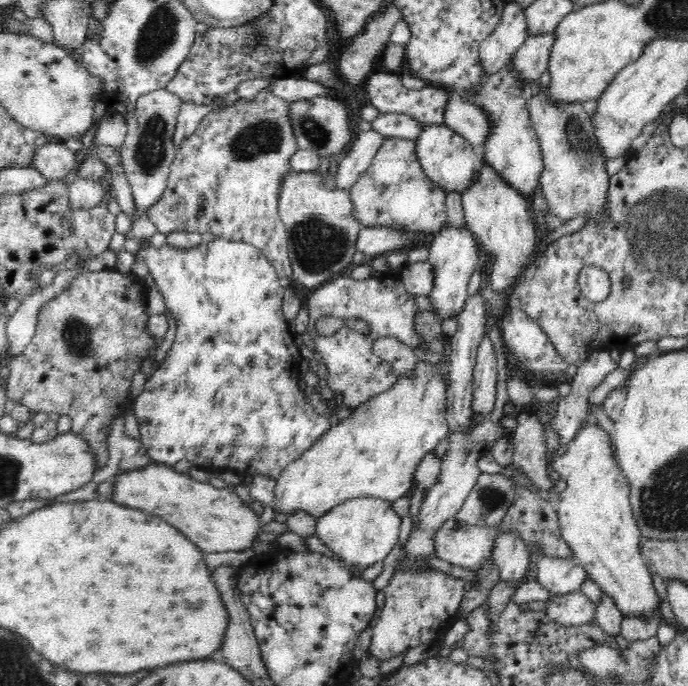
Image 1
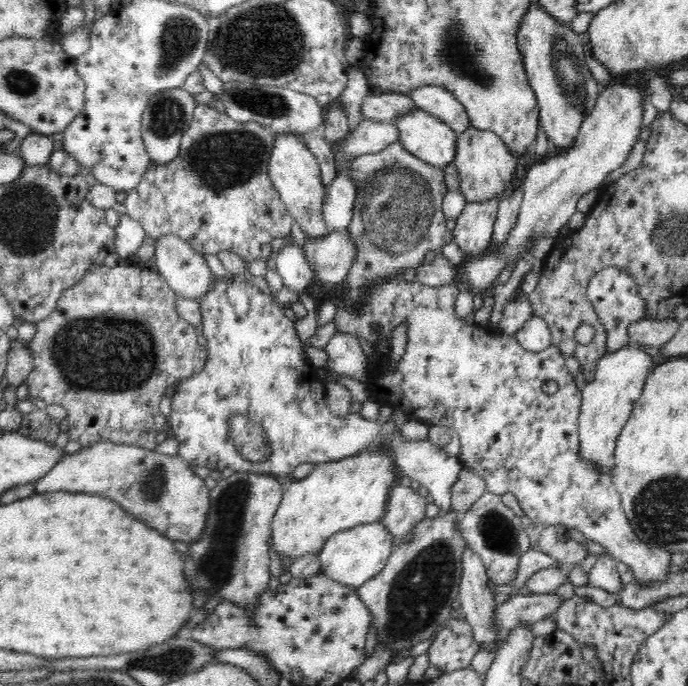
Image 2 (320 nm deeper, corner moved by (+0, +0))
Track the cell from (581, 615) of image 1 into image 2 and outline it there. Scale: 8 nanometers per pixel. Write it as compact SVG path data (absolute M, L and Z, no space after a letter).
M552 592L512 595L507 601L497 603L495 615L497 630L507 634L520 624L532 625L538 620L550 618L556 614L563 603L558 595Z

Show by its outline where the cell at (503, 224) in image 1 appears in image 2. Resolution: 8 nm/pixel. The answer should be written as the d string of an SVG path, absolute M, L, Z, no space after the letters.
M470 125L463 133L457 133L457 154L453 164L460 179L460 190L466 201L484 202L501 198L512 189L512 179L516 176L518 158L515 157L506 143L491 130L478 130Z

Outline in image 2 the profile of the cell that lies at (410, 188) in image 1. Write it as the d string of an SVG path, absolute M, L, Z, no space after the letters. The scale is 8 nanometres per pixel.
M399 141L390 143L381 152L358 156L348 166L357 188L357 199L347 231L350 240L357 246L357 251L344 281L348 287L348 301L358 302L363 298L362 290L366 290L370 282L380 282L382 278L386 278L386 274L393 271L403 274L408 268L417 270L418 266L424 265L427 251L442 249L453 240L453 236L446 227L444 195L447 186L443 170L415 158Z

